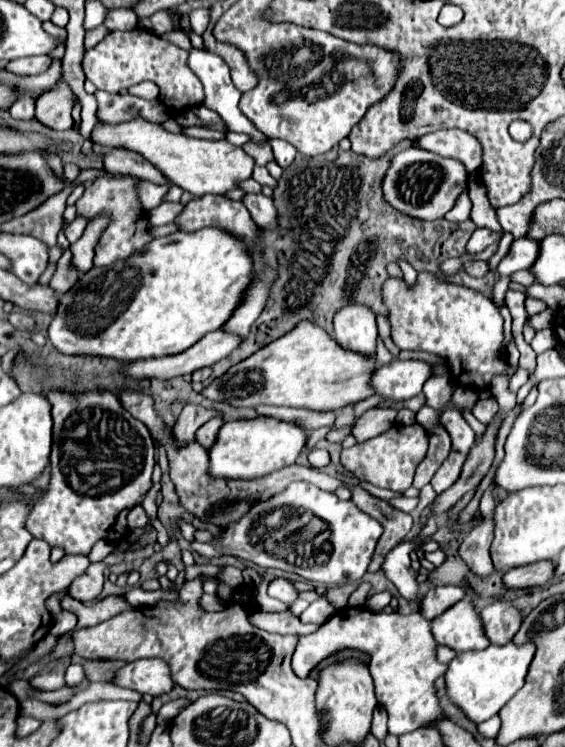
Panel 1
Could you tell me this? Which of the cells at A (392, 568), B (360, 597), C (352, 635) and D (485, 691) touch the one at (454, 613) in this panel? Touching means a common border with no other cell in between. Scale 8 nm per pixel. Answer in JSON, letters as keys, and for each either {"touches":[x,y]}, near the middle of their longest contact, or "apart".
{"A":"apart","B":"apart","C":{"touches":[432,634]},"D":{"touches":[474,650]}}

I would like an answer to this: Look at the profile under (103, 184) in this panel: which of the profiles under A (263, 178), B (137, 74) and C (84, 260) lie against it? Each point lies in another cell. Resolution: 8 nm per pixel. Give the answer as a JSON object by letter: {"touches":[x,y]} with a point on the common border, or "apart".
{"A":"apart","B":"apart","C":{"touches":[101,233]}}

